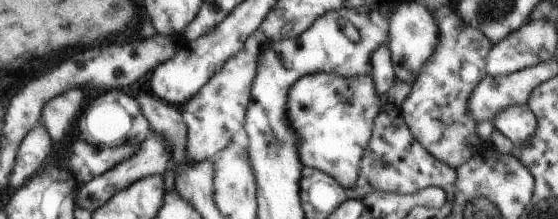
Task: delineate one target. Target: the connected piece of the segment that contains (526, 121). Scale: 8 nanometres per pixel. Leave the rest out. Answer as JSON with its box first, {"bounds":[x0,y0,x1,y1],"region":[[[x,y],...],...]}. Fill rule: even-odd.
{"bounds":[493,103,537,150],"region":[[[527,103],[514,105],[505,108],[501,113],[498,113],[493,120],[494,126],[512,141],[513,150],[518,143],[529,139],[537,127],[537,120],[533,110]]]}

